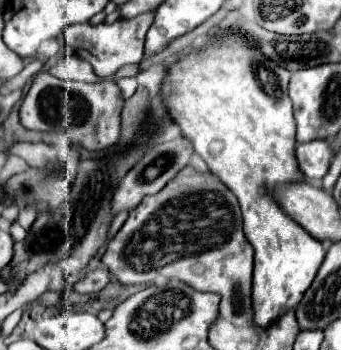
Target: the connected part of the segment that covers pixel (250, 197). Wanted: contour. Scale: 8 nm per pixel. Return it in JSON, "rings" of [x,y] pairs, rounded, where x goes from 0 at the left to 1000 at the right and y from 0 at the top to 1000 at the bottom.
{"rings":[[[648,103],[648,109],[613,109],[607,126],[584,143],[560,143],[537,171],[513,177],[496,189],[496,206],[490,206],[490,223],[472,246],[472,274],[478,274],[478,291],[484,303],[496,309],[496,326],[501,337],[531,360],[531,377],[537,389],[560,406],[566,429],[607,463],[613,486],[625,497],[636,497],[648,509],[648,520],[695,560],[701,571],[701,589],[707,589],[707,606],[713,606],[713,657],[718,657],[718,680],[736,691],[742,714],[748,714],[748,771],[742,771],[742,886],[748,886],[748,926],[760,931],[789,931],[801,914],[812,914],[824,897],[836,897],[848,880],[865,880],[883,857],[883,846],[894,840],[894,829],[912,817],[918,794],[930,789],[930,771],[941,766],[947,754],[947,737],[953,737],[953,709],[935,686],[918,686],[806,571],[806,537],[830,531],[830,526],[853,526],[853,520],[883,520],[894,514],[877,491],[877,474],[871,474],[871,451],[865,451],[865,417],[871,417],[871,400],[865,400],[865,343],[859,343],[859,309],[853,309],[853,291],[848,291],[848,269],[842,269],[842,240],[848,240],[848,223],[853,223],[853,206],[801,183],[795,171],[777,171],[765,160],[765,149],[742,131],[730,131],[724,120],[707,120],[701,103]]]}

